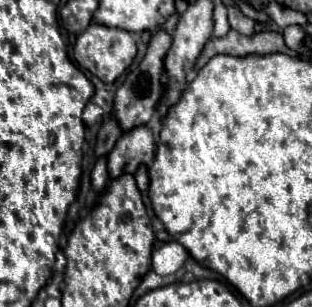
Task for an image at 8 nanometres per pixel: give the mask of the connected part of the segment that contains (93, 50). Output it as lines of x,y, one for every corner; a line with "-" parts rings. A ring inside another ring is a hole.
90,23
88,29
82,35
78,35
74,45
74,59
78,61
78,65
88,69
92,75
96,75
104,83
116,81
130,67
134,57
136,57
136,43
128,31
104,27
98,23

